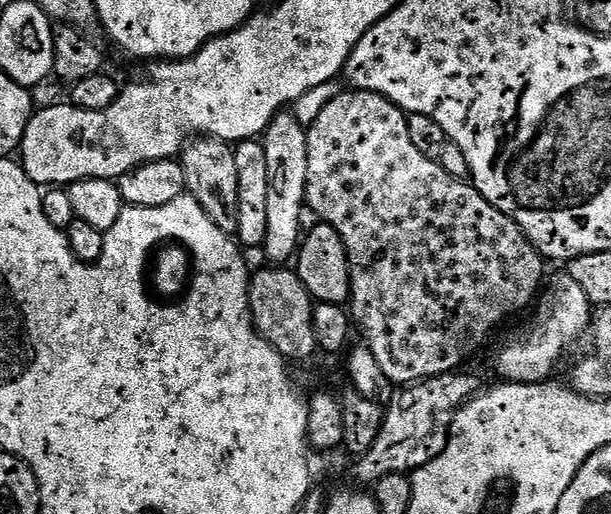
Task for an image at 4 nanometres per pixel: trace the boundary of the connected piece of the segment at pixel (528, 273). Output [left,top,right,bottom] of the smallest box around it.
[304,94,546,386]

